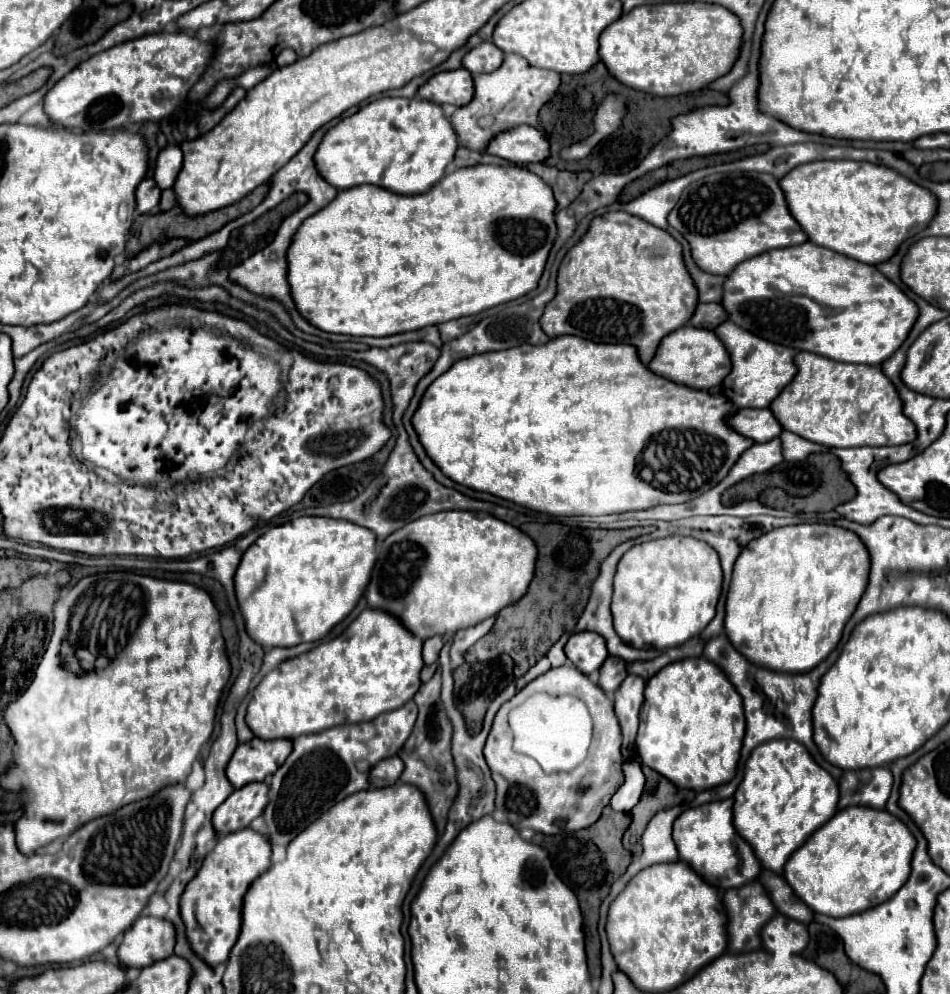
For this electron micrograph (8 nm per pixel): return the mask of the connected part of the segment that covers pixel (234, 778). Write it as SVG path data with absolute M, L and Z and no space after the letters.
M253 738L251 742L237 746L235 754L227 764L225 774L235 790L251 782L265 782L285 762L289 750L289 740Z

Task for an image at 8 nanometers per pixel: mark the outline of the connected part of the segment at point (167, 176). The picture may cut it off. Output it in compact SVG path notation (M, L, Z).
M175 140L169 142L167 148L163 148L157 154L153 180L157 182L157 186L161 190L167 190L167 188L173 186L173 180L177 178L177 172L181 170L181 162L183 162L183 154L181 154L181 148Z

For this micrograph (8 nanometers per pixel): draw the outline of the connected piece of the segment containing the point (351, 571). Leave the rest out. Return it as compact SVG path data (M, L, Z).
M303 516L267 530L247 548L235 576L235 596L249 636L263 648L321 640L355 608L367 588L375 558L375 534L347 520Z

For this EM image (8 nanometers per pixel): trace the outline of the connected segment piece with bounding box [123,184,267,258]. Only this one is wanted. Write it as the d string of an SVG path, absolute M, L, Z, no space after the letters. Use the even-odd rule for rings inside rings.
M267 184L265 186L259 186L257 190L253 190L247 198L243 198L241 202L237 202L237 204L233 204L233 206L229 206L229 208L223 208L223 210L219 210L219 212L209 212L209 214L205 214L205 216L199 216L199 218L187 218L185 214L181 214L181 210L179 210L179 220L177 220L177 214L139 214L137 218L135 218L135 222L133 222L133 226L131 226L131 236L129 236L129 240L127 240L127 250L125 250L125 258L133 258L133 256L137 256L139 252L143 252L145 248L149 248L149 244L153 244L153 242L163 242L165 238L167 240L171 240L171 238L193 238L193 240L201 240L201 238L205 238L207 234L213 234L217 228L221 228L221 226L225 226L229 220L235 220L237 216L241 216L243 212L249 212L249 210L253 210L261 200L263 200L263 196L267 194Z

